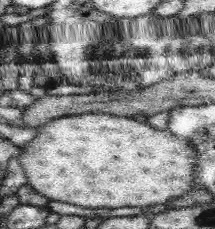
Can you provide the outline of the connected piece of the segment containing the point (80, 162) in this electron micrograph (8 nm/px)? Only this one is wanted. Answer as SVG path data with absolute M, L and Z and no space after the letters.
M106 113L62 116L40 126L34 137L19 147L16 160L24 172L27 185L52 201L68 201L68 205L84 209L146 207L164 203L194 188L194 183L191 183L191 170L195 170L199 153L190 140L180 139L167 129L150 129L146 123Z

